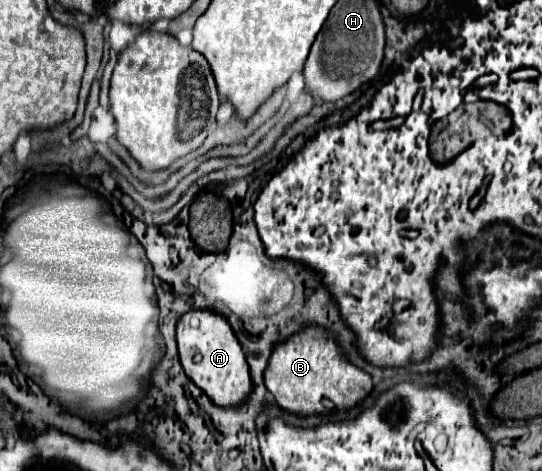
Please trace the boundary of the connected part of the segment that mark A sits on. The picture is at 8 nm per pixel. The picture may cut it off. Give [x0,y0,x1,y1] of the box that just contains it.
[176,311,252,407]

